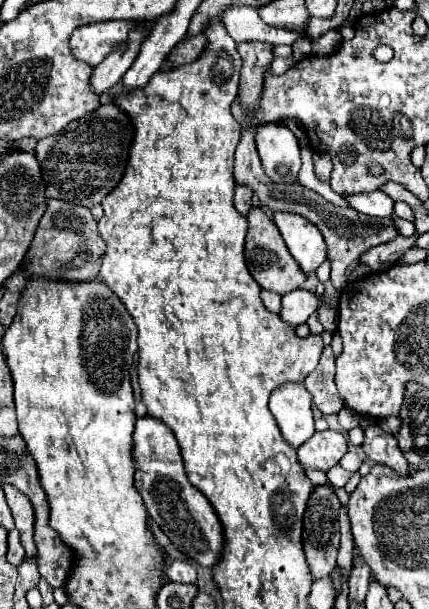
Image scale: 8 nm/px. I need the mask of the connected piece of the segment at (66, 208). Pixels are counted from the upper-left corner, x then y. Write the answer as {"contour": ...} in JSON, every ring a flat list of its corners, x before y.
{"contour":[[48,199,48,211,40,221,36,237,30,245,28,259,30,265,26,267,30,275,46,275,52,279,66,279,66,281,82,281,82,279,96,279,102,255,106,251,106,243,102,241,96,219,92,217,88,207,80,207,68,201]]}

